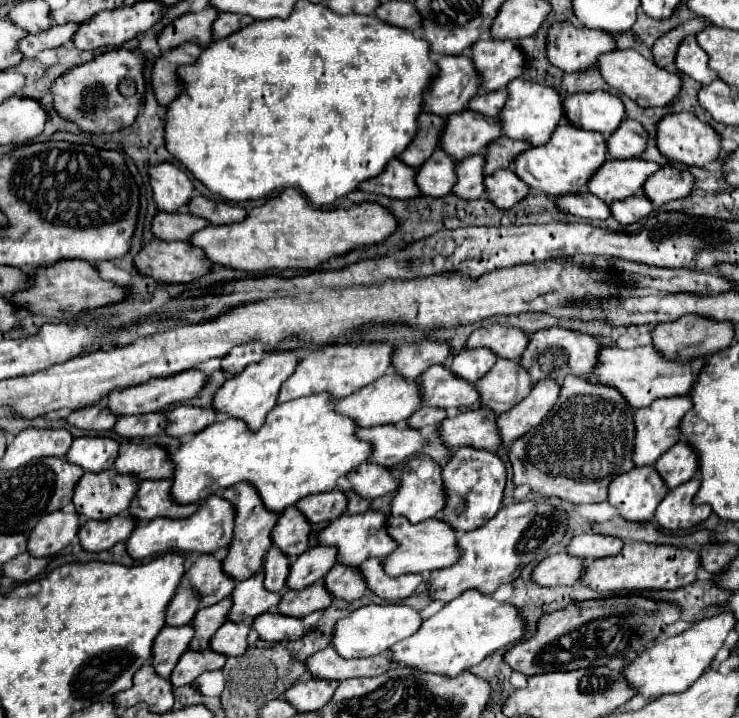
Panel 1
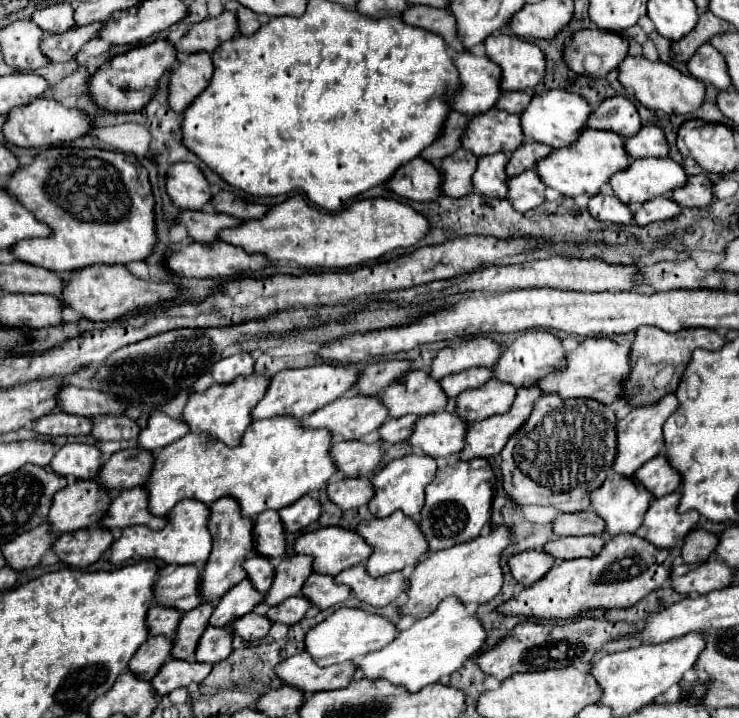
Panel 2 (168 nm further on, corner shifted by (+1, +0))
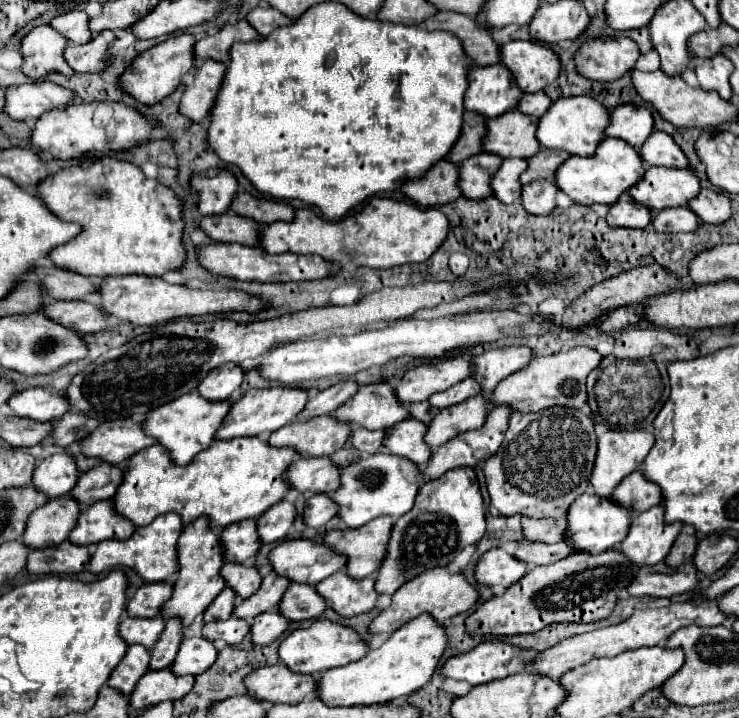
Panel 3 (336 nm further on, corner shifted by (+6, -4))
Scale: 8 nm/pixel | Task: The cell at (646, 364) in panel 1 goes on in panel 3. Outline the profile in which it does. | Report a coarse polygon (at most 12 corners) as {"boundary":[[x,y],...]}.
{"boundary":[[602,355],[532,357],[488,395],[520,413],[582,407]]}

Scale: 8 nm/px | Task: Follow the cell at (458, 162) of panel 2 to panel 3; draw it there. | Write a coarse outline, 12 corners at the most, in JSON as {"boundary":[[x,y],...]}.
{"boundary":[[480,153],[460,165],[460,189],[468,199],[486,199],[502,157]]}

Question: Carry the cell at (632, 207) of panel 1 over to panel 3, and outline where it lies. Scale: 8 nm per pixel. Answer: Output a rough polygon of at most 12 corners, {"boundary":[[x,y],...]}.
{"boundary":[[662,209],[654,229],[662,233],[696,231],[692,209]]}

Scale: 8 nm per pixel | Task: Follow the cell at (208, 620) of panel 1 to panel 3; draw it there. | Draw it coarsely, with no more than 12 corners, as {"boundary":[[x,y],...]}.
{"boundary":[[168,619],[150,651],[148,669],[168,669],[182,643],[184,627]]}

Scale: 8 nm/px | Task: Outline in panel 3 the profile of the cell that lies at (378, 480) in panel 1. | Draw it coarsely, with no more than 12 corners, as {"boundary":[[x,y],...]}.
{"boundary":[[328,495],[304,503],[304,525],[318,529],[338,513]]}

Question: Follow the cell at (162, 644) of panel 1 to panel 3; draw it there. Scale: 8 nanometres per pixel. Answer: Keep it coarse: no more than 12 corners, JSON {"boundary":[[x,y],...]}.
{"boundary":[[130,645],[106,685],[130,697],[148,671],[146,647]]}

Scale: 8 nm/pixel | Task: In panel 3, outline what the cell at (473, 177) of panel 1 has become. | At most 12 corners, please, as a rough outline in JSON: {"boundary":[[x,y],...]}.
{"boundary":[[506,159],[494,177],[494,195],[502,203],[520,199],[520,175],[526,159]]}

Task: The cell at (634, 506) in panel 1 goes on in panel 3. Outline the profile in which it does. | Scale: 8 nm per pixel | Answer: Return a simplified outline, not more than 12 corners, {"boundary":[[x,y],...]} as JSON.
{"boundary":[[584,493],[568,509],[564,541],[598,555],[626,537],[630,511]]}

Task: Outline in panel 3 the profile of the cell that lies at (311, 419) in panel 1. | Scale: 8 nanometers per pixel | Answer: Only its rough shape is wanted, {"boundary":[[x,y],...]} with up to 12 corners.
{"boundary":[[214,441],[188,465],[130,457],[112,497],[146,527],[162,513],[212,531],[290,491],[294,449]]}

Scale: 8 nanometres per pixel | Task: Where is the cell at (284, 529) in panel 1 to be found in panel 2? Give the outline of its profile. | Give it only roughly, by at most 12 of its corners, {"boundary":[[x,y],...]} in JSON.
{"boundary":[[277,511],[255,519],[255,549],[285,559],[285,527]]}

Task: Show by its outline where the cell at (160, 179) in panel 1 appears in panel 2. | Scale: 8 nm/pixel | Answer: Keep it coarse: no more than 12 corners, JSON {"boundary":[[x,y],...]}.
{"boundary":[[173,163],[165,189],[179,209],[201,209],[209,183],[193,163]]}

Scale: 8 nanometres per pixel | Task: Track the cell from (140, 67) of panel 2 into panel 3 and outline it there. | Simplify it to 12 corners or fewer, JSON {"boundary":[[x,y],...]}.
{"boundary":[[184,33],[144,51],[120,87],[144,105],[176,91],[194,67]]}

